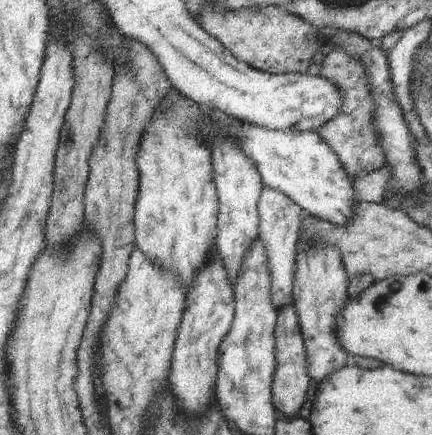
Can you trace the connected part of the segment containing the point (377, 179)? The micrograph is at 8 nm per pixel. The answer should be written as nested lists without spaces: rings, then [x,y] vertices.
[[[381,167],[371,171],[359,179],[353,179],[351,193],[355,203],[375,203],[381,205],[385,201],[385,185],[391,181],[389,167]]]

